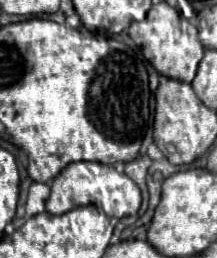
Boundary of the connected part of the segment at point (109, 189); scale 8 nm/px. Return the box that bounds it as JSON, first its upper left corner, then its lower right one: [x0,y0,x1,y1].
[46,161,140,217]

